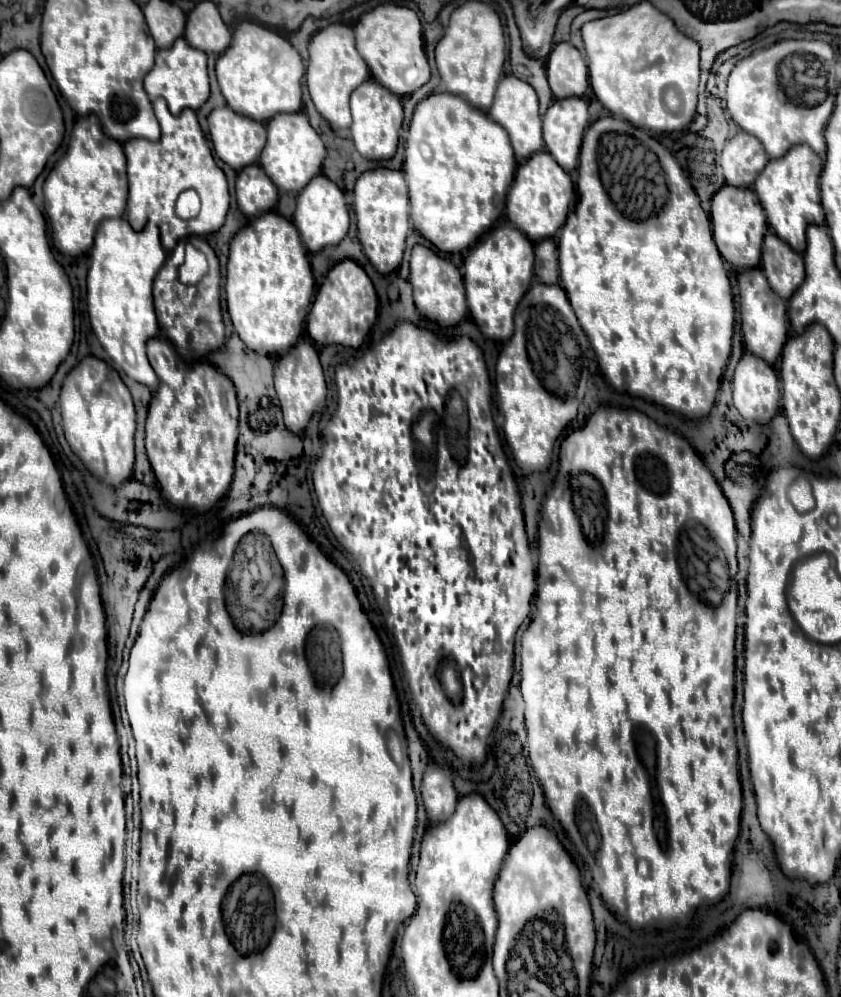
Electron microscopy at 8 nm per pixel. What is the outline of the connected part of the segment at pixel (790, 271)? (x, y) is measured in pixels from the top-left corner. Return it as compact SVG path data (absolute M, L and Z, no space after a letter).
M771 232L763 240L761 264L769 286L773 286L773 290L777 290L777 294L781 294L781 298L785 300L793 296L793 290L797 290L797 286L801 286L805 278L803 256L791 250Z

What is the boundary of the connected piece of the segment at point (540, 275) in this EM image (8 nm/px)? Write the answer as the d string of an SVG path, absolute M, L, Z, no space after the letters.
M547 238L535 246L535 278L545 284L559 284L559 258L555 240Z

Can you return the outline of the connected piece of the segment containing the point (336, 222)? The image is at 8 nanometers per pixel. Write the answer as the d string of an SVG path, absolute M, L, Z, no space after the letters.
M323 174L313 178L313 182L309 182L309 186L305 186L305 190L301 190L297 196L297 210L293 216L293 224L297 226L305 248L313 254L321 252L327 246L341 244L349 232L349 210L345 204L345 196L337 188L337 184L325 178Z

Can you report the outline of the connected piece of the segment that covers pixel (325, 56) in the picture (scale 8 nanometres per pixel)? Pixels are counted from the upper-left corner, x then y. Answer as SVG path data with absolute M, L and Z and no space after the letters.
M331 24L325 30L313 34L309 42L309 66L307 66L307 88L317 112L335 128L347 130L351 126L349 94L369 78L365 60L357 54L353 30L343 24Z

